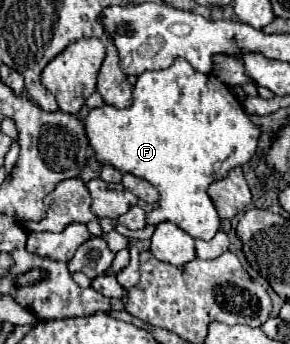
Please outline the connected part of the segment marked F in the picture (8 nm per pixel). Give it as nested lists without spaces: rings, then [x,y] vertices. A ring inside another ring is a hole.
[[[177,58],[169,68],[143,72],[137,78],[133,104],[129,108],[117,110],[115,106],[105,104],[101,108],[89,110],[85,118],[85,134],[101,166],[111,164],[119,172],[135,174],[159,190],[159,206],[147,214],[147,224],[153,226],[169,220],[193,238],[211,240],[219,230],[221,220],[211,198],[207,196],[207,186],[213,180],[227,176],[231,168],[245,164],[255,154],[259,128],[249,120],[237,96],[217,76],[197,72],[187,60]]]

